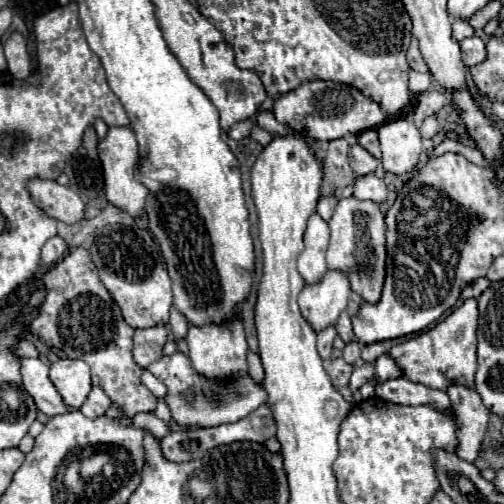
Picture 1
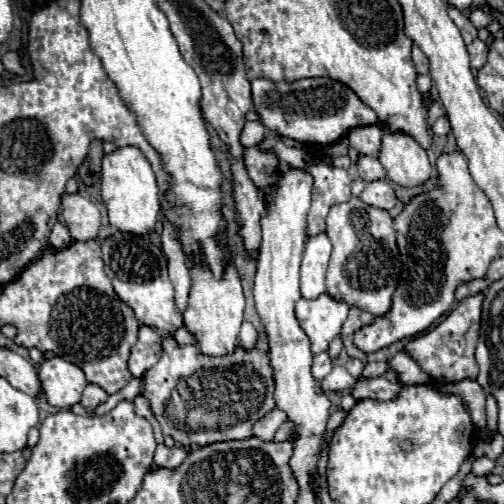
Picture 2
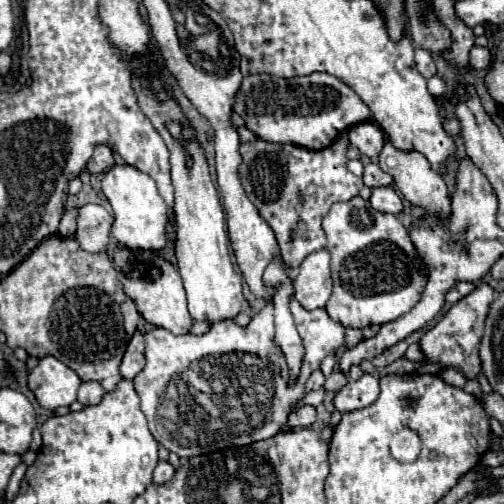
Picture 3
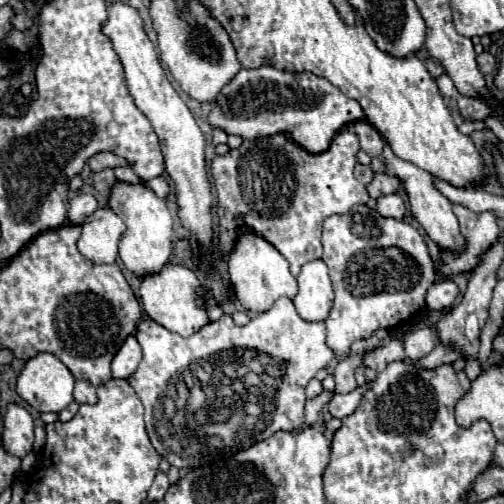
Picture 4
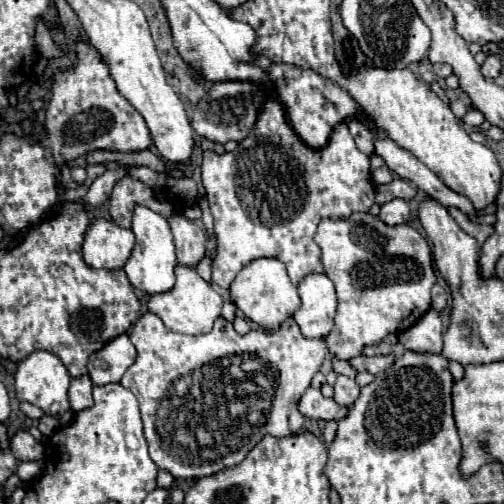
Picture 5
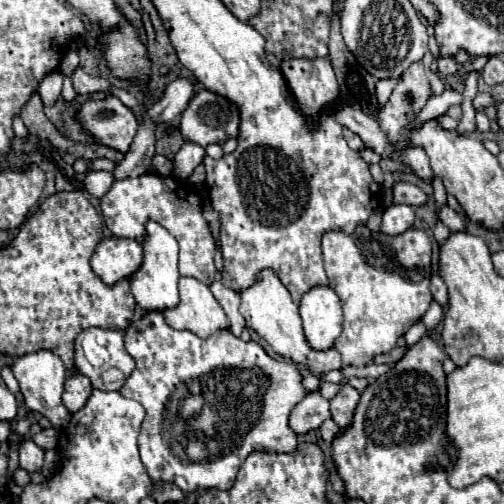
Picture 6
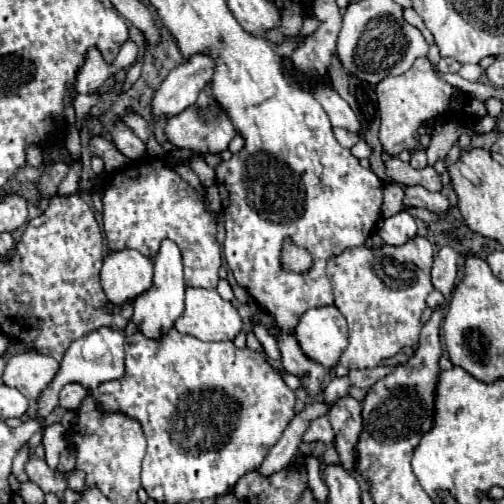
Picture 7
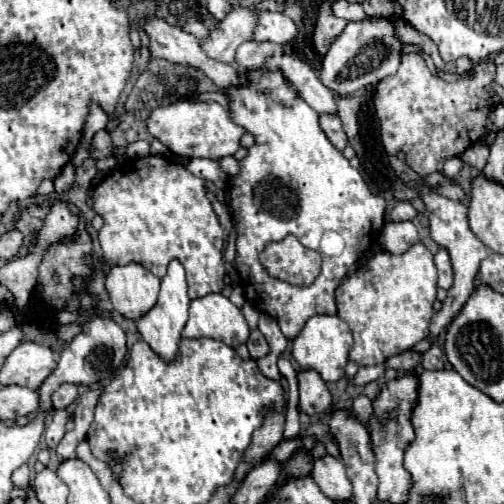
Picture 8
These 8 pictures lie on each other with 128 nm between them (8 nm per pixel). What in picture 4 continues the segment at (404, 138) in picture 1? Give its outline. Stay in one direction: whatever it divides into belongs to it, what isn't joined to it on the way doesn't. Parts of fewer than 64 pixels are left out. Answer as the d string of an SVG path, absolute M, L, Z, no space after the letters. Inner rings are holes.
M388 144L384 146L382 158L384 158L384 164L386 164L386 174L396 176L396 178L402 182L402 186L404 186L404 190L406 190L406 194L408 194L410 210L412 210L414 218L424 226L424 230L428 232L428 236L430 236L440 248L450 248L450 250L454 250L454 252L464 250L466 240L462 238L462 234L460 234L460 230L458 230L458 220L456 220L456 216L454 216L454 212L452 212L452 202L436 188L436 184L434 184L434 182L436 182L436 176L434 176L434 174L428 174L428 172L424 172L424 170L420 170L420 168L416 168L414 164L406 162L406 160L400 160L398 156L394 156L394 152L392 152L392 148L390 148Z

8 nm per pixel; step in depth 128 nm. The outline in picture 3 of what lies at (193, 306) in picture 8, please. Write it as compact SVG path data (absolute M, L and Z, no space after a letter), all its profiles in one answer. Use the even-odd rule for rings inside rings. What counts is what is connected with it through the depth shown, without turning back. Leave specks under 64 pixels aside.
M126 246L114 248L112 262L118 272L118 280L122 282L124 294L134 300L138 312L144 316L148 324L166 328L172 334L188 334L192 326L192 318L188 316L186 294L180 280L180 272L176 272L176 266L172 266L154 250L140 250L140 248L126 248Z

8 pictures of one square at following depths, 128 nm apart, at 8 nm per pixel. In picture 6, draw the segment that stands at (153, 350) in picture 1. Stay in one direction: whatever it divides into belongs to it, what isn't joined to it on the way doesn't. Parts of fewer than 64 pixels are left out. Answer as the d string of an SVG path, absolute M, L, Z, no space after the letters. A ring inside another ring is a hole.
M84 330L76 338L76 370L90 378L96 390L118 390L122 384L104 384L100 374L116 366L128 378L134 368L132 356L124 348L124 334L118 330Z

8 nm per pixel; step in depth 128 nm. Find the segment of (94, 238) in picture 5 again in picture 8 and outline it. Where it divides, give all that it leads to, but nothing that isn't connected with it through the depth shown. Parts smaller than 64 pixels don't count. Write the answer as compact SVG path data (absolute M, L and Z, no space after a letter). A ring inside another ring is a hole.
M136 262L126 266L112 266L106 272L106 292L114 310L134 320L140 316L140 312L148 312L148 308L156 304L160 278Z

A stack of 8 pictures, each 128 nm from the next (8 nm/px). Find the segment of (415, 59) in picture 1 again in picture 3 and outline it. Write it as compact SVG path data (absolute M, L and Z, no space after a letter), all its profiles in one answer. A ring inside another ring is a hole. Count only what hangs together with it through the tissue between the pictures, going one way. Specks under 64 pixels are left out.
M416 48L416 68L424 78L432 78L436 74L436 62L430 52Z

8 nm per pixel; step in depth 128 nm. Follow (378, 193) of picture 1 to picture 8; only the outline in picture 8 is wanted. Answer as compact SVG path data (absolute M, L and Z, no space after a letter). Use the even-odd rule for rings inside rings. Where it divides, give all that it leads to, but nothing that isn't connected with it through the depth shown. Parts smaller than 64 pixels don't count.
M386 222L382 228L382 246L392 254L404 254L414 242L418 242L416 226L406 222Z

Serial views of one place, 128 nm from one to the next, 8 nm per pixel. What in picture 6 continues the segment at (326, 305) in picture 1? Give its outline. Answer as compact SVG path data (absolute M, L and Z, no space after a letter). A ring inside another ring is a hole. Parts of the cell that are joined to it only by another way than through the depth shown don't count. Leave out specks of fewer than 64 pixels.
M156 310L146 312L138 322L132 322L126 328L124 338L128 354L136 360L136 368L120 388L120 394L138 400L146 410L140 430L140 456L152 482L172 482L184 492L208 488L228 490L250 452L296 450L298 440L288 424L288 416L306 396L306 390L302 386L300 368L292 360L276 360L268 356L258 342L242 342L230 330L216 330L204 340L192 332L174 330L164 322L162 312ZM254 374L262 374L264 380L256 380ZM196 400L204 400L204 406L188 408L188 404Z

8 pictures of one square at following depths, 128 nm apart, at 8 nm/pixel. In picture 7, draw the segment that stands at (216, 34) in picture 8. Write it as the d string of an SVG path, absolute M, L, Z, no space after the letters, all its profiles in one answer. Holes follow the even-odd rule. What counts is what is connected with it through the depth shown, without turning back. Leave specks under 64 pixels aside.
M196 54L184 64L176 66L154 94L152 120L176 116L192 106L200 90L210 84L212 72L214 60L204 54Z

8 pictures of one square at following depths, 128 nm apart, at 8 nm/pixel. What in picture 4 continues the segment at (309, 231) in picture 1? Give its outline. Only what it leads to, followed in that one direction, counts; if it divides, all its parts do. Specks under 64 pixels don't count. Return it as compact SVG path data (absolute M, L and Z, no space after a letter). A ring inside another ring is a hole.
M324 260L306 262L298 274L298 294L294 296L296 312L308 322L324 322L328 318L332 300L334 292Z

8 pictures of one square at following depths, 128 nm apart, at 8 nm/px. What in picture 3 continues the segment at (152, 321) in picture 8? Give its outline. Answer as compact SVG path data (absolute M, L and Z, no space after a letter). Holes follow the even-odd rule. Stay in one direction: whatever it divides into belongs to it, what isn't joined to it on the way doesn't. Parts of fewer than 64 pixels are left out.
M114 164L102 178L102 192L108 198L114 212L112 234L118 240L118 244L144 250L160 250L162 246L166 246L168 218L164 200L158 194L156 182L148 174L140 172L130 164Z

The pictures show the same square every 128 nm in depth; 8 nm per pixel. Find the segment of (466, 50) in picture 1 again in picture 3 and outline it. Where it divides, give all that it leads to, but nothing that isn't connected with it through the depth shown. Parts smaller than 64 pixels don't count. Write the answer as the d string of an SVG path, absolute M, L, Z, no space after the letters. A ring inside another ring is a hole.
M474 46L470 50L470 66L476 68L476 70L486 70L492 62L492 56L490 56L490 50L486 46Z

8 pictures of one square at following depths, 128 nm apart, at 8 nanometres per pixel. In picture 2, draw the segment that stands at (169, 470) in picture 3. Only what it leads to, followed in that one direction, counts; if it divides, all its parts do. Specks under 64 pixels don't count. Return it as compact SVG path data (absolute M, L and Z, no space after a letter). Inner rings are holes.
M158 444L156 454L154 454L154 464L156 466L164 466L164 468L176 468L182 464L182 460L188 456L188 448L184 446L174 446L168 448L166 444Z

